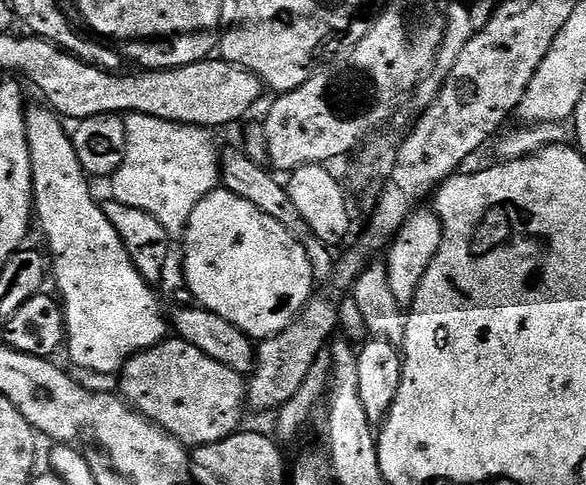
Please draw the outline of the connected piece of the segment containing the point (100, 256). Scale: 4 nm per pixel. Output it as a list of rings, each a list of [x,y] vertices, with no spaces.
[[[30,105],[25,112],[27,144],[31,148],[33,209],[36,225],[41,225],[49,241],[47,254],[51,259],[51,278],[57,281],[56,293],[63,303],[69,358],[81,370],[90,370],[93,374],[116,375],[134,354],[165,341],[171,330],[167,310],[165,314],[157,299],[158,291],[145,282],[136,270],[119,232],[104,215],[102,203],[93,199],[93,190],[89,187],[90,175],[79,164],[79,156],[75,156],[70,131],[65,131],[66,123],[48,105],[40,105]]]

